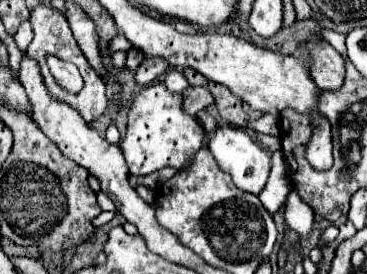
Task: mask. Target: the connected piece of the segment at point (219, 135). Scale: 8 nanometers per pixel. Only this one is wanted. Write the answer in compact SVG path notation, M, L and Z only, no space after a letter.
M232 125L216 127L212 139L208 141L208 149L214 155L220 169L232 177L236 187L240 187L242 191L254 193L254 195L258 195L264 189L264 185L268 181L270 167L272 167L272 159L270 159L270 153L266 153L260 145L256 145L244 129L232 127Z

